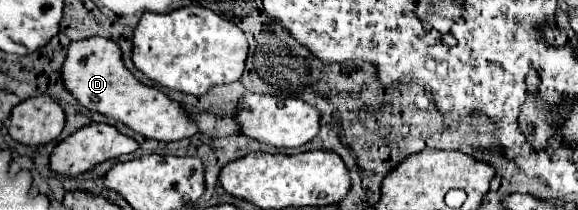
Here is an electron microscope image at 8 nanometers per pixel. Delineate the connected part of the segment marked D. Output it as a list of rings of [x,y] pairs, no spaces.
[[[92,36],[80,42],[70,42],[62,64],[62,82],[66,90],[88,110],[112,116],[146,138],[182,140],[198,132],[198,128],[186,120],[186,114],[178,108],[178,102],[170,100],[166,94],[162,98],[160,88],[142,84],[124,68],[120,48],[108,38]]]

